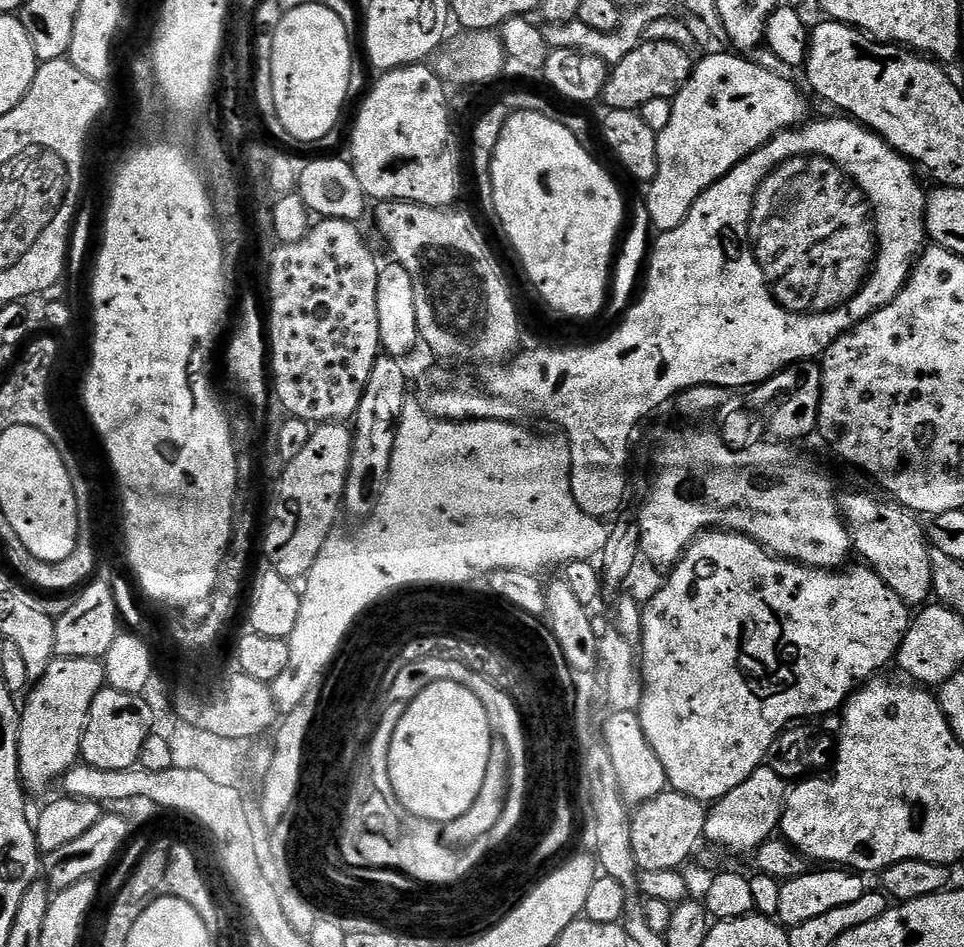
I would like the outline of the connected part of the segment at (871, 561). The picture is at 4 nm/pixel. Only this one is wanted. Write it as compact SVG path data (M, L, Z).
M856 490L852 494L843 497L842 515L852 534L855 551L864 555L863 563L877 572L882 582L886 582L886 586L894 590L894 594L898 594L905 604L927 605L933 595L932 548L925 525L918 519L917 513L900 507L891 499L879 500L876 496L867 496L868 492L864 490Z

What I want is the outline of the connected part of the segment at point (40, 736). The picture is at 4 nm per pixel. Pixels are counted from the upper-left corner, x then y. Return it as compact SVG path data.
M90 658L53 659L52 665L27 693L20 714L20 778L25 789L44 788L52 779L63 778L81 759L80 743L88 724L90 706L105 687L104 665Z

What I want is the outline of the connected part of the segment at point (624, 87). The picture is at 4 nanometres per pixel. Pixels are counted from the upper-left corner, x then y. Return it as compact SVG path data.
M645 39L617 64L611 65L608 81L599 98L601 105L608 110L640 109L653 98L672 100L686 86L694 67L693 53L680 44Z

